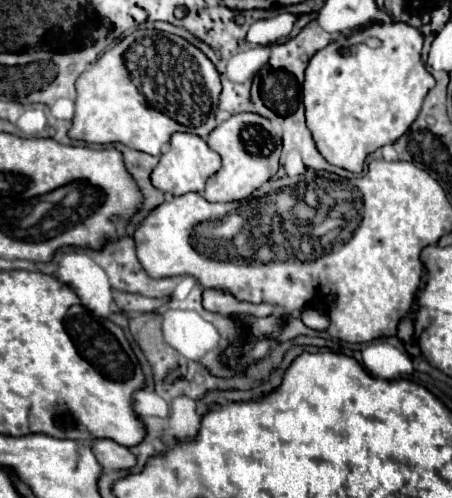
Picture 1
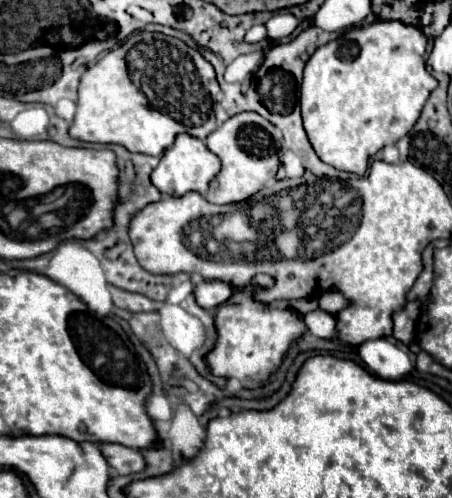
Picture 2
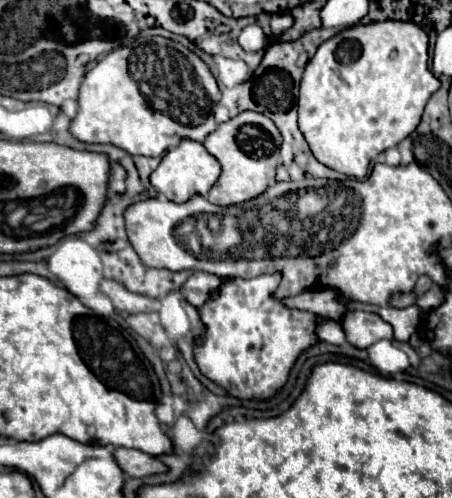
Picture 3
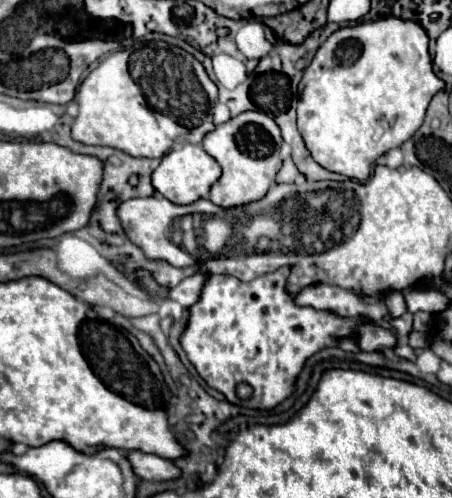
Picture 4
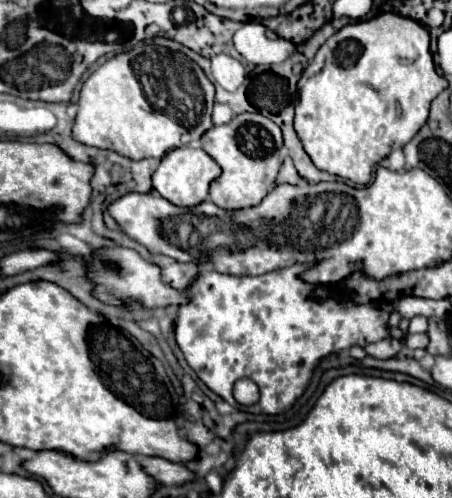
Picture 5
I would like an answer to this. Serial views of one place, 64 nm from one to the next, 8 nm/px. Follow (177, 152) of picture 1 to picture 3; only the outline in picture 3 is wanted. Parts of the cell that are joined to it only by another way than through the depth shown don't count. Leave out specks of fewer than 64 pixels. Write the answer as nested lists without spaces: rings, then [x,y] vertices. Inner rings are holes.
[[[182,140],[176,148],[172,148],[172,150],[168,150],[164,154],[164,158],[158,164],[158,168],[152,172],[150,182],[168,200],[172,200],[172,202],[186,202],[194,194],[206,196],[210,192],[210,188],[214,186],[214,182],[218,180],[218,176],[220,176],[218,160],[212,154],[208,154],[206,148],[200,142]]]

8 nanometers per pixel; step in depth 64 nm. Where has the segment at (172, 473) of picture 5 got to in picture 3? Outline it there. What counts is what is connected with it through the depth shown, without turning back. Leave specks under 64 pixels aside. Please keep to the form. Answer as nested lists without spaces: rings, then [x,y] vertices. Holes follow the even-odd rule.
[[[116,448],[114,456],[116,456],[116,462],[120,464],[120,468],[124,468],[124,472],[134,478],[146,478],[152,474],[162,474],[162,472],[170,470],[164,462],[160,462],[158,458],[154,458],[146,452],[140,452],[140,450]]]

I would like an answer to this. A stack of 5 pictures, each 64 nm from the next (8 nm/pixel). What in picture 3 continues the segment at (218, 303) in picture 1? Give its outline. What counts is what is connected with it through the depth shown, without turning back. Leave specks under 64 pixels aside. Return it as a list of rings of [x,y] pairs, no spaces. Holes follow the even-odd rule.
[[[194,272],[181,287],[180,294],[188,304],[200,306],[204,304],[204,300],[210,298],[210,294],[218,288],[218,284],[220,284],[218,276],[208,272]]]

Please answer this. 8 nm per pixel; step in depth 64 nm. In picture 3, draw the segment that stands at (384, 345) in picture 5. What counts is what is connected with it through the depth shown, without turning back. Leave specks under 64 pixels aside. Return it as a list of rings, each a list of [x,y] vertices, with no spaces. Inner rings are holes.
[[[350,312],[342,320],[346,340],[356,348],[368,348],[378,340],[394,340],[392,326],[374,312]]]

